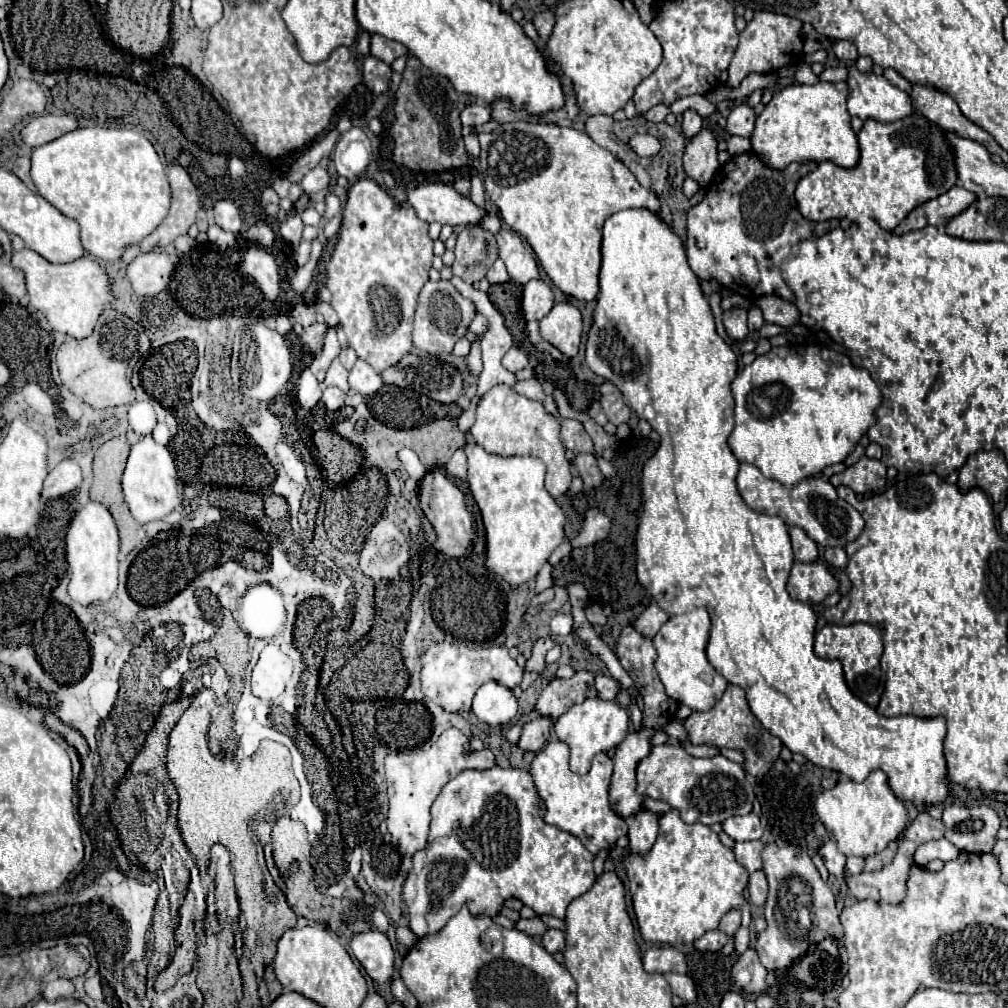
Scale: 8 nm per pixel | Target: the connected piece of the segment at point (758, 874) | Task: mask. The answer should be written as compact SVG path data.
M755 871L749 877L749 903L751 905L765 905L767 899L767 879L763 871Z

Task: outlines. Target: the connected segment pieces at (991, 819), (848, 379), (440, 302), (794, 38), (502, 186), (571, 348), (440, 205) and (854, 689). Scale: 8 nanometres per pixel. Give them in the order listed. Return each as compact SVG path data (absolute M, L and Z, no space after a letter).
M945 805L945 839L967 853L991 853L1001 827L999 815L987 805Z
M785 345L785 347L773 347L769 353L765 355L759 355L751 365L747 365L737 377L735 381L731 383L731 393L733 393L733 399L735 399L735 429L733 433L729 435L729 447L733 451L733 455L743 461L743 463L751 463L755 467L759 467L763 471L765 477L775 477L777 481L783 481L783 485L795 485L799 483L801 479L805 477L811 477L811 475L819 475L827 465L833 465L833 463L841 463L853 449L855 445L859 443L861 435L867 433L867 429L875 423L875 409L881 405L881 391L877 387L877 383L871 379L871 375L865 371L865 369L855 369L849 361L847 355L843 353L837 353L833 349L827 349L827 347L819 347L819 345Z
M427 281L419 293L419 307L415 311L415 327L413 327L413 343L417 349L435 357L451 355L455 343L465 337L475 315L477 315L475 303L471 299L465 299L451 285L451 281Z
M757 11L753 21L747 23L745 31L739 35L739 47L731 59L729 65L729 79L727 87L737 89L743 77L747 73L773 73L785 65L789 65L793 59L799 57L803 41L801 41L801 21L787 17L787 15L777 15L769 11Z
M515 121L499 125L491 133L479 133L477 137L481 143L477 171L485 185L485 193L497 205L501 219L527 239L547 277L565 295L581 301L597 299L605 219L621 209L647 209L653 215L661 215L659 197L651 189L641 187L623 161L619 161L607 149L599 147L587 133L571 127Z
M557 303L547 317L539 323L541 337L555 345L563 355L575 357L581 347L583 323L577 307L569 303Z
M423 183L407 193L407 199L415 213L427 221L439 221L447 225L475 225L485 209L475 207L471 199L459 195L445 183Z
M853 623L853 625L825 625L815 637L815 653L823 659L837 659L843 663L845 681L849 691L865 701L869 707L877 707L883 689L885 689L885 673L879 667L879 657L883 653L883 641L879 627L871 623Z

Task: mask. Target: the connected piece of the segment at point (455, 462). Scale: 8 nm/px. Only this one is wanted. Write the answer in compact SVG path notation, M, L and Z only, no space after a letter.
M459 449L445 465L445 471L449 477L459 477L465 479L467 477L467 455L463 449Z

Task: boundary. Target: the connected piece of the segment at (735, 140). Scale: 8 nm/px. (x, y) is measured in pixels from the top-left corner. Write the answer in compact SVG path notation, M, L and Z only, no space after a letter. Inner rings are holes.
M731 137L727 141L727 151L731 155L739 155L739 153L749 153L751 151L751 143L747 137Z

